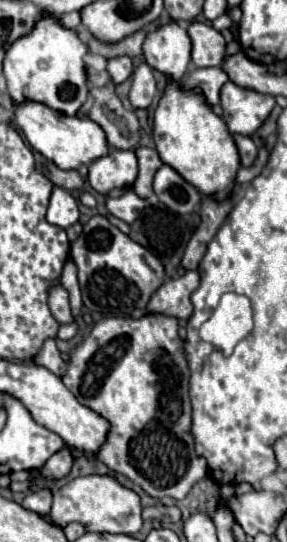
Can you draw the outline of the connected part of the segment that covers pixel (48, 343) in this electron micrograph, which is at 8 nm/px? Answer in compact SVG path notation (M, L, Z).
M49 338L49 340L45 340L45 344L41 346L41 350L37 352L37 356L33 358L37 364L41 364L41 366L45 366L45 368L49 368L51 372L55 372L57 376L63 376L63 372L65 372L65 362L61 360L61 356L59 356L59 350L57 350L57 346L55 346L55 340L53 338Z

